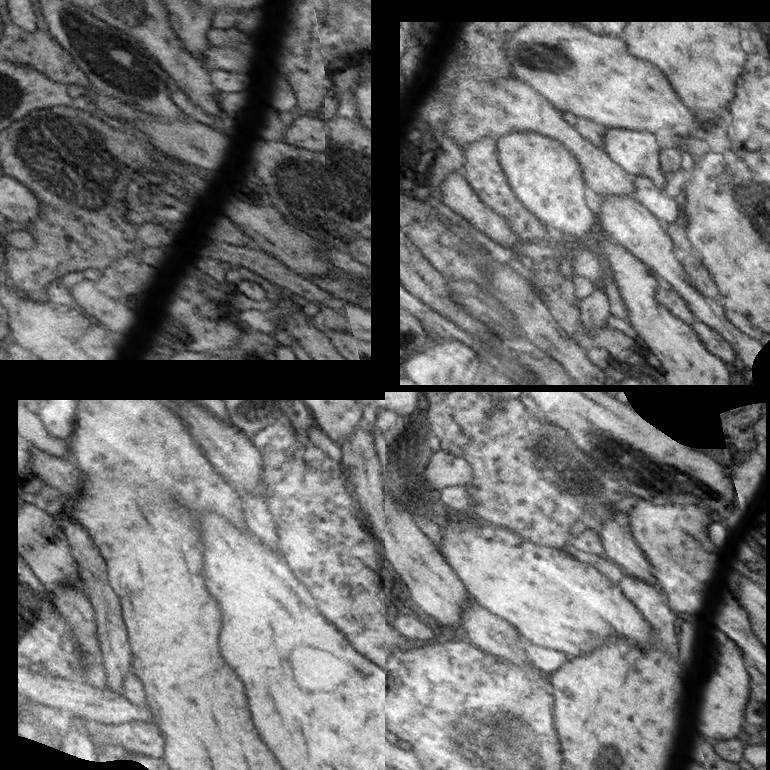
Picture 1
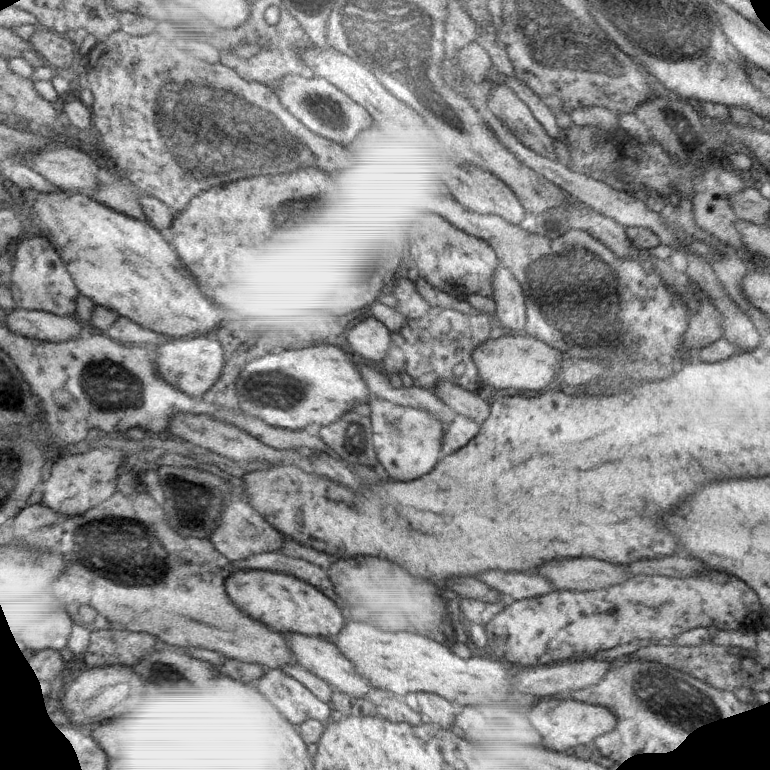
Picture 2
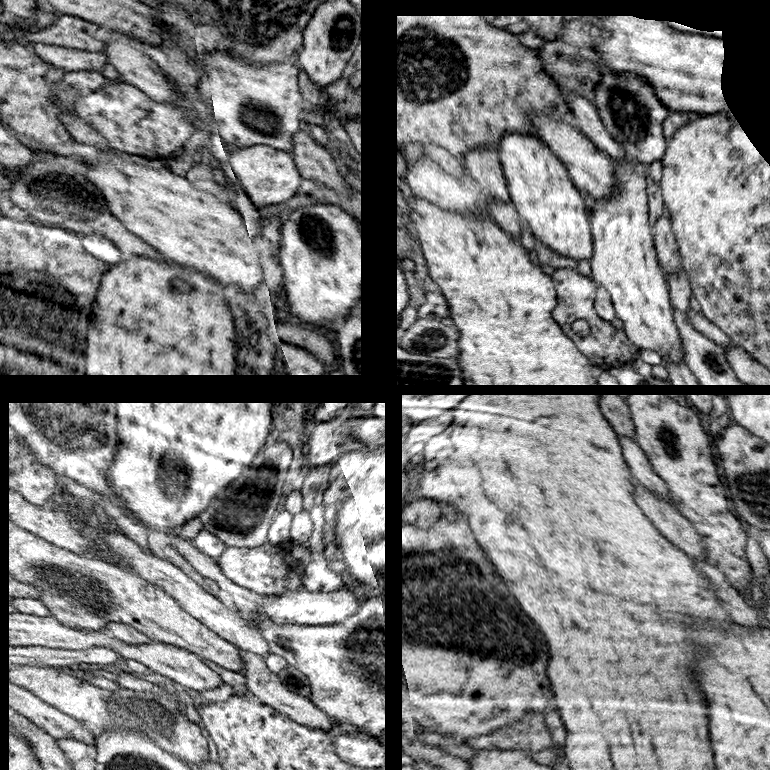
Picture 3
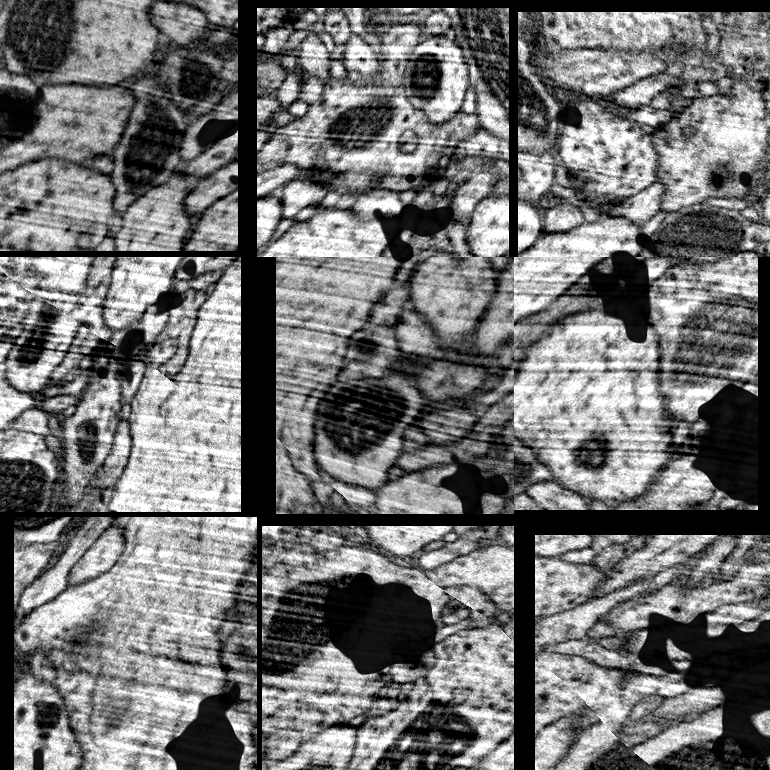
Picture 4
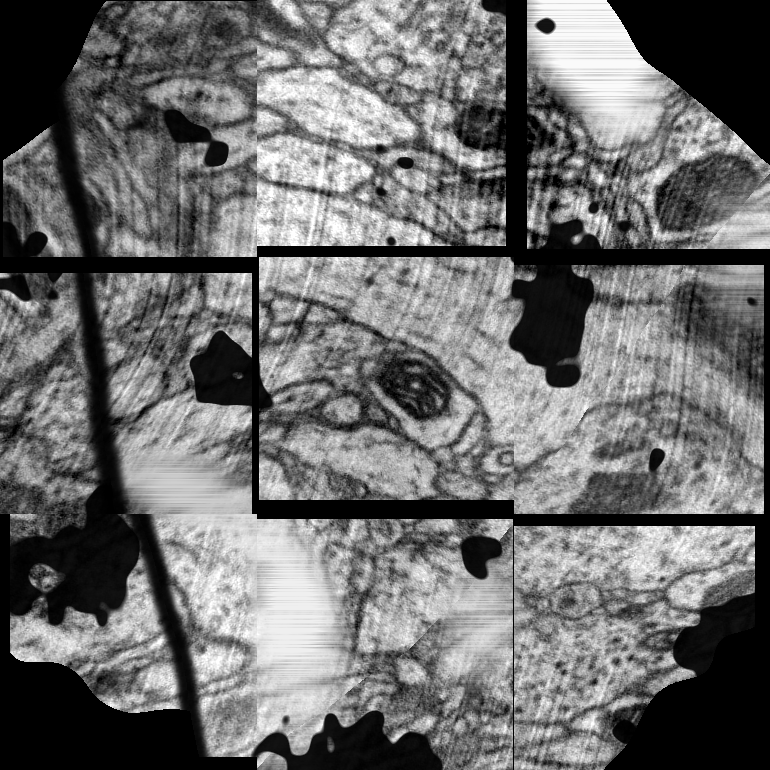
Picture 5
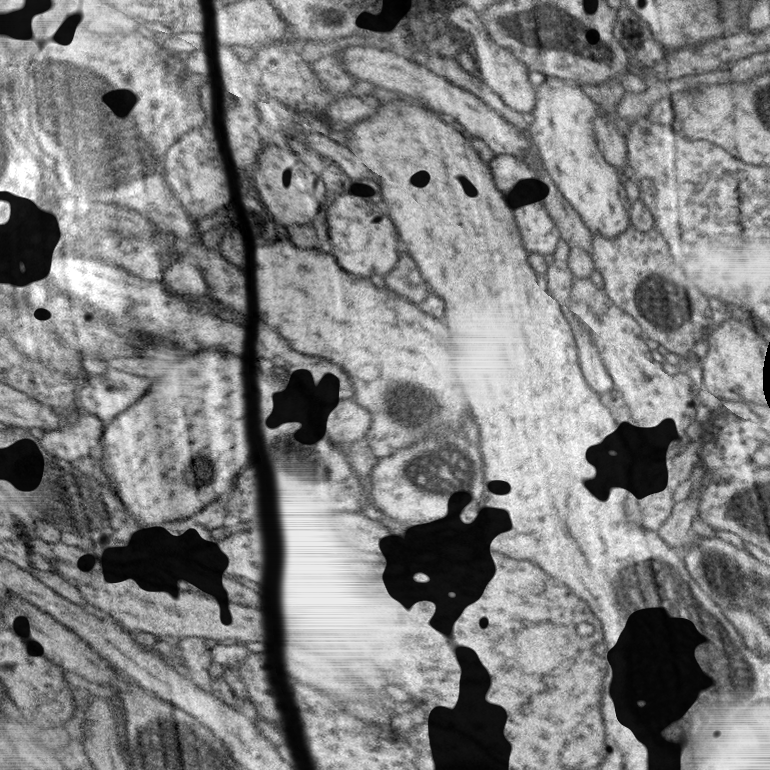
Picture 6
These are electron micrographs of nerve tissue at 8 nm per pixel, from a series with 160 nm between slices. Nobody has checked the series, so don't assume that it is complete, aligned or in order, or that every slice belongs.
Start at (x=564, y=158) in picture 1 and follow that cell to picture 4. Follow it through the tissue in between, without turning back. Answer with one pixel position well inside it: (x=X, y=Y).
(x=232, y=219)

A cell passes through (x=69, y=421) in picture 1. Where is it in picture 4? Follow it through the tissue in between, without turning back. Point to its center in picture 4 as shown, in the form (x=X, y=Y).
(x=359, y=496)

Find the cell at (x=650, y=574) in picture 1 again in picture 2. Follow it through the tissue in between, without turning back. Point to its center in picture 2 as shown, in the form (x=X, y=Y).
(x=38, y=325)

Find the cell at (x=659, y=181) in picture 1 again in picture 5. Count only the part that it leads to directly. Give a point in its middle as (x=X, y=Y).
(x=273, y=12)

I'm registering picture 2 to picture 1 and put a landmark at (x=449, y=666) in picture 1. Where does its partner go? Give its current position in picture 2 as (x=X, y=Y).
(x=119, y=126)

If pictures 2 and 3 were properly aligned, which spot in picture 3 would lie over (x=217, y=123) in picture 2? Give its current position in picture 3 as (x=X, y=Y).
(x=29, y=343)

